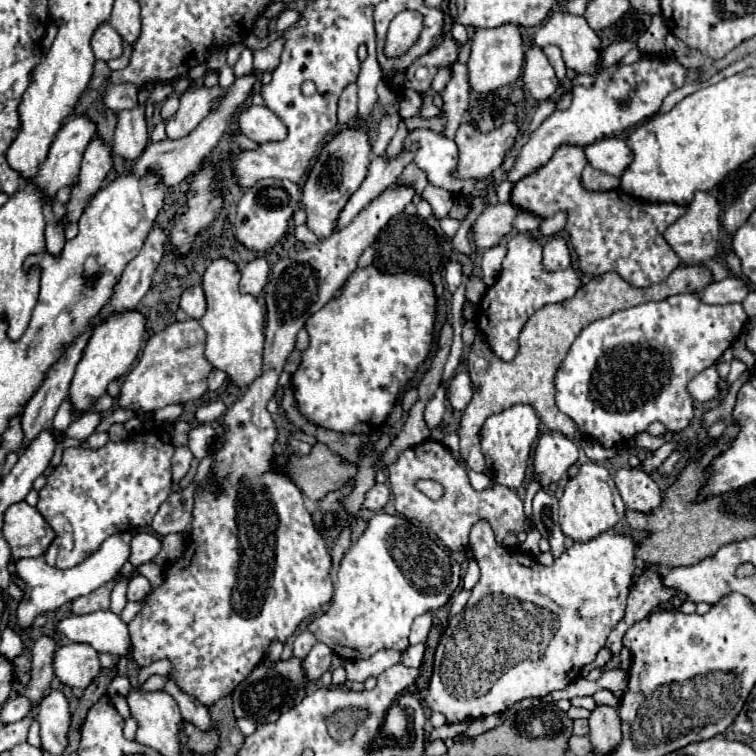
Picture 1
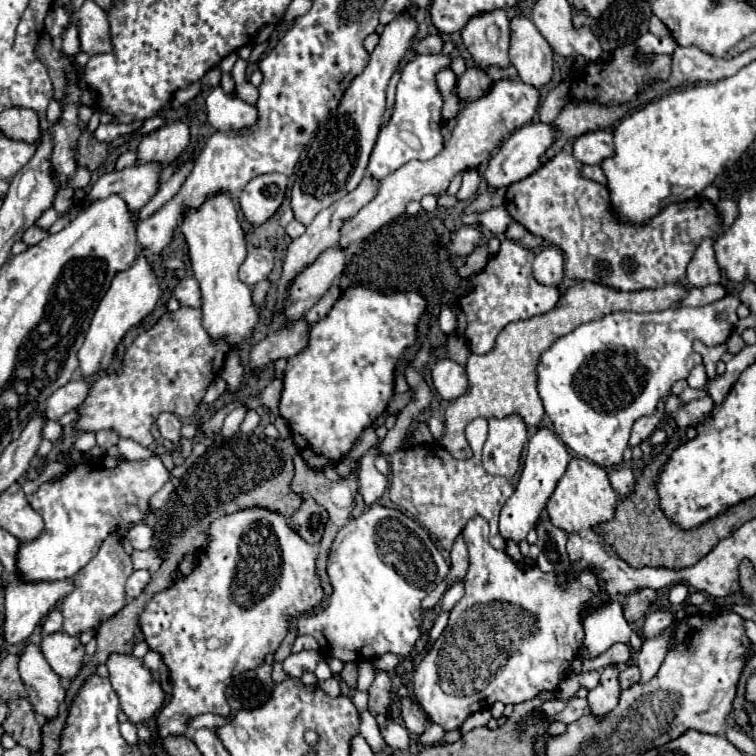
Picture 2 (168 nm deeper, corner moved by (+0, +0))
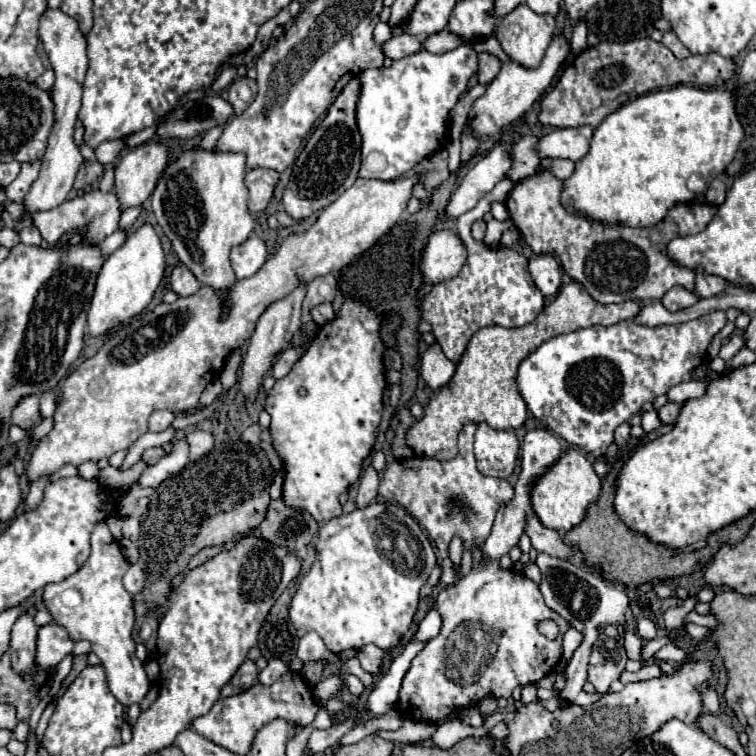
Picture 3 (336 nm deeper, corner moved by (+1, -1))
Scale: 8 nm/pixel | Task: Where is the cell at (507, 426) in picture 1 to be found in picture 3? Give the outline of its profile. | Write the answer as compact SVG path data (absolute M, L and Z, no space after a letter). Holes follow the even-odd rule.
M478 424L474 434L476 468L482 476L508 478L514 472L518 458L518 438L514 432L494 430L488 424Z

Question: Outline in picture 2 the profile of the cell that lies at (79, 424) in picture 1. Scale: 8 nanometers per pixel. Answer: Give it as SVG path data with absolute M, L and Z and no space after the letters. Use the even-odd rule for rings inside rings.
M47 421L43 427L43 437L49 441L57 441L63 435L63 425L59 421Z

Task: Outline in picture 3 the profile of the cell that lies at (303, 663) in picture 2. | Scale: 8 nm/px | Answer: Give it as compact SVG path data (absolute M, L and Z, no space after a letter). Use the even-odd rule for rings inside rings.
M270 660L268 666L258 672L258 680L256 680L256 682L264 684L264 686L270 686L270 684L274 684L282 674L286 674L286 672L300 672L300 670L302 670L302 662L298 662L298 660L294 660L294 662L290 662L290 664L282 662L282 660Z

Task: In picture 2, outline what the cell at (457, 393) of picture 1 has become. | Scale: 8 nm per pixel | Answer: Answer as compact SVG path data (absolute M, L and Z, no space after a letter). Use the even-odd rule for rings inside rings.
M451 359L437 361L433 371L431 371L431 377L433 377L433 385L435 385L437 393L445 401L455 401L469 387L465 369L461 365L457 365L455 361L451 361Z

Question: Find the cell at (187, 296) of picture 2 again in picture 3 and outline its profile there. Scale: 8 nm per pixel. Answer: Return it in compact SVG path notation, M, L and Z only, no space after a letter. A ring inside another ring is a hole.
M178 264L172 270L172 274L170 274L170 286L172 286L172 290L178 296L190 296L190 294L194 294L200 288L196 276L184 264Z

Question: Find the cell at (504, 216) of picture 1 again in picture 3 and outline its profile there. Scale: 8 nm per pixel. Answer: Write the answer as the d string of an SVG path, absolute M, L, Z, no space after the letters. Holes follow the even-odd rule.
M450 230L432 232L428 236L420 260L422 278L426 284L452 280L454 276L458 276L464 262L466 262L466 248L454 232Z

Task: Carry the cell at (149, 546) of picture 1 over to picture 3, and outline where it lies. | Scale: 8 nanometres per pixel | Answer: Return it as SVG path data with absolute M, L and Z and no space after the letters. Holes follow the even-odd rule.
M126 516L126 518L122 520L122 534L124 534L124 538L136 542L138 536L140 536L140 522L138 522L138 518Z

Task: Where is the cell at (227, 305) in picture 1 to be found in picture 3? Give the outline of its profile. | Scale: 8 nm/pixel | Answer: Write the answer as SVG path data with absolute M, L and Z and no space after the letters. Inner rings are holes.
M194 146L168 162L150 198L152 212L180 262L192 270L200 284L214 288L220 298L226 298L228 288L236 282L230 266L230 248L242 244L254 230L254 218L248 212L244 174L244 152L202 150Z

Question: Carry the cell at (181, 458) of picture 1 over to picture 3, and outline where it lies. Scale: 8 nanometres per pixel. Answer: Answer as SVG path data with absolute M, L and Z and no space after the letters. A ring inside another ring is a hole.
M156 410L150 414L150 420L148 420L148 430L150 432L164 432L174 420L174 414L170 410Z

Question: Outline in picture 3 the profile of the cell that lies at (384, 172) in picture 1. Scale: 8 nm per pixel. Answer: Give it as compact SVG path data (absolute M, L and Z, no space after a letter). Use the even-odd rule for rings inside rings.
M298 286L294 292L290 292L284 300L278 300L274 302L258 320L256 324L256 330L250 338L250 346L246 348L246 358L242 360L242 366L240 366L240 376L238 376L238 382L240 382L240 390L242 394L246 396L248 402L256 402L258 394L262 392L262 380L266 376L266 372L270 372L272 368L272 362L276 360L276 356L288 346L288 342L292 340L294 332L300 328L300 306L302 306L302 300L304 300L304 294L306 294L306 286Z

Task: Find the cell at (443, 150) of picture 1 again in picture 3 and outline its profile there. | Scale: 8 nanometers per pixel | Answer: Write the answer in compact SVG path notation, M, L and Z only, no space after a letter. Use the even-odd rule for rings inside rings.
M460 44L446 54L422 50L392 62L390 68L382 66L360 72L356 112L356 124L362 136L360 176L394 180L440 150L448 136L450 110L466 92L468 80L476 72L478 54L468 44Z

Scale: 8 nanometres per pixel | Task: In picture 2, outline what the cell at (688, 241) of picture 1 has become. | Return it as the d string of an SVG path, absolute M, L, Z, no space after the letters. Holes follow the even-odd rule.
M707 237L695 249L693 259L687 265L687 283L691 287L705 287L721 283L721 269L715 259L715 239Z

